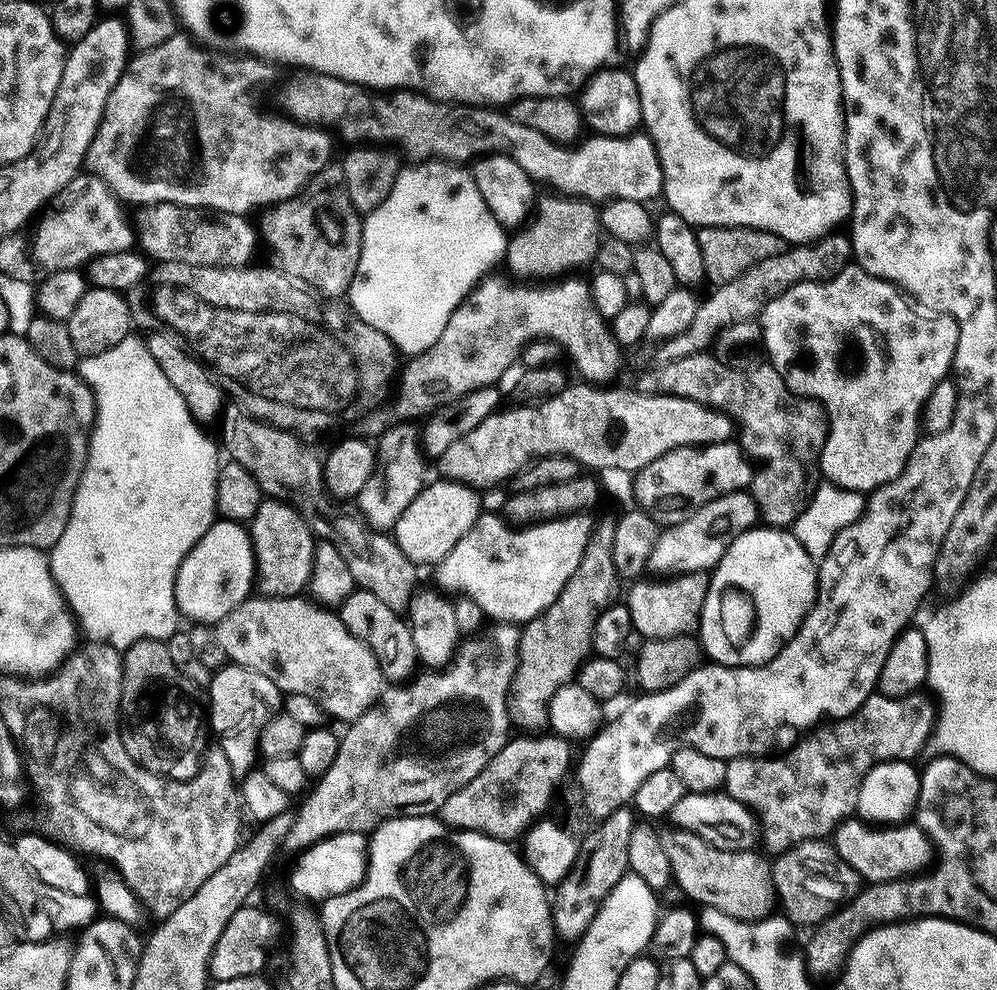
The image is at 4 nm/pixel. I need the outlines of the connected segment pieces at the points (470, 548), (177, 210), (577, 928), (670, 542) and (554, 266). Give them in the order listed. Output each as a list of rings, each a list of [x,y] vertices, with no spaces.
[[[492,512],[477,515],[475,522],[462,538],[458,538],[458,546],[450,550],[435,565],[435,583],[449,593],[456,592],[470,597],[478,606],[482,606],[485,617],[496,622],[507,622],[517,626],[533,620],[535,616],[546,611],[550,602],[558,598],[562,586],[570,582],[574,570],[578,570],[578,562],[582,562],[582,554],[589,540],[594,535],[594,523],[591,515],[577,514],[562,516],[554,520],[541,520],[527,526],[513,526],[503,515]]]
[[[150,204],[141,212],[144,213],[140,216],[140,224],[138,220],[138,244],[144,255],[153,261],[188,264],[189,269],[202,266],[247,268],[253,263],[258,228],[248,221],[251,219],[247,215],[213,214],[203,208],[187,208],[181,204]]]
[[[631,807],[615,808],[605,820],[595,825],[596,829],[578,844],[576,860],[572,869],[555,887],[552,905],[552,926],[557,937],[579,941],[584,931],[594,922],[604,900],[620,879],[628,875],[628,851],[630,850],[630,830],[638,823],[638,816]]]
[[[751,491],[731,492],[706,502],[690,518],[665,527],[654,542],[647,567],[656,574],[679,574],[682,572],[708,572],[724,557],[726,550],[744,532],[757,527],[756,499]]]
[[[541,195],[535,201],[530,219],[508,241],[506,265],[517,272],[514,273],[517,277],[554,278],[569,273],[566,271],[570,268],[591,265],[595,261],[596,250],[602,239],[597,205],[580,196],[550,195],[554,196]]]

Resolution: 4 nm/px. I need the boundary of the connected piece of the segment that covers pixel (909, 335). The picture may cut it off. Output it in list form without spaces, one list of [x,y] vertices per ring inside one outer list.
[[[849,266],[840,271],[832,280],[823,280],[821,284],[806,282],[786,290],[764,307],[764,311],[758,317],[758,323],[762,333],[763,351],[768,351],[767,363],[776,368],[778,374],[782,374],[782,378],[788,389],[792,391],[793,396],[816,401],[826,413],[828,437],[820,455],[820,470],[823,479],[827,483],[836,484],[840,488],[861,494],[871,494],[884,484],[891,484],[892,481],[897,480],[904,473],[904,468],[921,439],[922,413],[925,411],[934,386],[938,386],[941,380],[953,371],[956,347],[960,341],[960,328],[954,322],[954,318],[939,314],[925,314],[913,307],[909,297],[901,292],[895,284],[870,274],[865,268]]]

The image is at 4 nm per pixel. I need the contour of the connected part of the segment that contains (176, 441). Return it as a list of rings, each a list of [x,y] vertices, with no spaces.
[[[136,334],[129,336],[118,346],[110,346],[100,354],[100,360],[93,360],[91,356],[85,356],[85,362],[81,359],[78,364],[78,375],[81,380],[88,384],[88,389],[96,399],[96,422],[92,425],[92,437],[88,443],[88,461],[84,467],[82,478],[78,482],[78,490],[74,494],[74,502],[70,510],[70,518],[66,522],[66,530],[62,530],[62,538],[50,549],[48,556],[48,567],[52,571],[52,579],[65,605],[70,609],[79,631],[88,635],[87,639],[92,642],[109,644],[121,650],[134,646],[139,640],[163,640],[167,642],[178,630],[178,609],[176,607],[176,575],[180,564],[186,558],[188,551],[206,534],[213,520],[217,519],[216,510],[216,479],[220,469],[221,457],[216,457],[218,444],[215,439],[211,440],[203,432],[201,425],[192,417],[186,402],[182,402],[182,394],[166,382],[166,374],[158,370],[158,362],[150,358],[150,352],[143,339],[140,340]]]

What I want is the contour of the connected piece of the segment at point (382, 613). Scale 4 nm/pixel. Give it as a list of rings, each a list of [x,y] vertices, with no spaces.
[[[353,590],[338,605],[338,615],[342,626],[346,626],[354,638],[361,640],[372,651],[385,681],[404,682],[417,671],[414,638],[407,619],[401,613],[390,610],[390,606],[385,606],[376,595]]]

